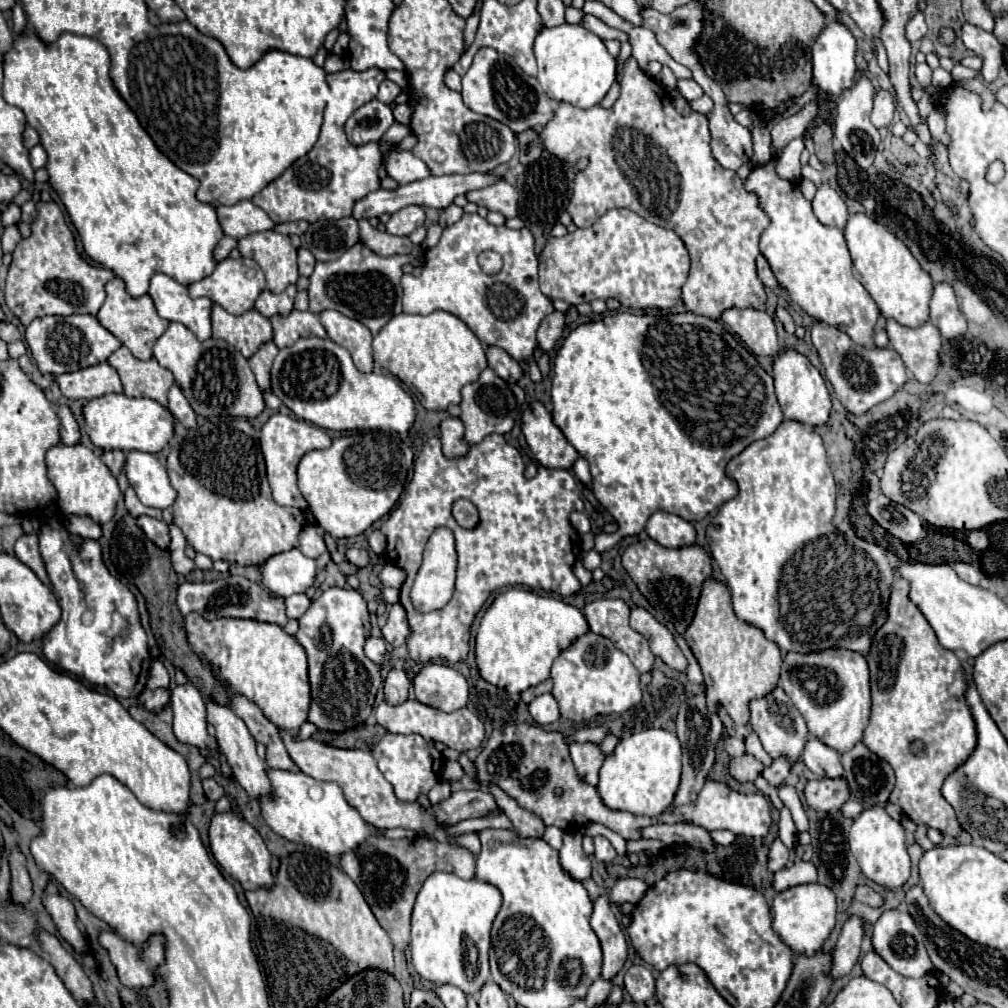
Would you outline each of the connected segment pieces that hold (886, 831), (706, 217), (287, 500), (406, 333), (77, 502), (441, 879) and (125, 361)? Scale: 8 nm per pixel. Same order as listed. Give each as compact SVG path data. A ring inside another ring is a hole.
M882 806L864 810L850 828L850 850L860 864L866 878L886 890L900 890L910 878L910 858L904 844L904 828L898 820L892 820Z
M634 58L624 64L622 92L612 108L592 106L582 110L562 102L540 134L546 140L548 152L564 164L574 166L580 158L588 158L588 166L576 172L568 204L568 212L578 228L592 226L612 208L628 208L662 228L674 230L686 244L692 266L682 288L682 302L688 312L718 320L726 308L764 308L766 292L756 274L754 260L760 254L758 238L770 224L768 216L760 210L758 198L744 190L738 174L722 168L714 160L706 116L698 112L690 116L678 114L664 88L648 74L640 72Z
M276 412L264 426L260 432L260 448L266 460L266 474L268 474L268 484L272 488L272 496L278 504L282 506L292 506L298 510L308 510L306 500L302 498L298 486L296 486L296 466L300 462L300 458L310 452L310 450L322 450L328 448L332 444L332 438L318 426L304 422L304 420L296 420L290 416L284 416L280 412Z
M432 312L428 316L398 314L374 338L374 364L396 376L420 400L426 410L446 410L450 404L460 404L460 390L464 384L478 380L480 372L488 366L480 340L472 330L450 312Z
M84 444L76 446L54 446L46 454L48 480L58 492L58 506L64 516L88 516L96 524L106 524L114 518L116 502L120 498L120 488L116 478L110 474L106 464L92 454Z
M448 872L430 874L412 910L410 954L414 970L436 986L454 984L464 994L478 994L482 984L490 980L490 928L500 906L502 894L488 882L478 878L462 880Z
M120 346L108 358L108 364L118 370L126 396L152 398L158 404L166 406L166 394L174 384L174 376L170 370L160 368L154 358L146 362L138 360L126 346Z

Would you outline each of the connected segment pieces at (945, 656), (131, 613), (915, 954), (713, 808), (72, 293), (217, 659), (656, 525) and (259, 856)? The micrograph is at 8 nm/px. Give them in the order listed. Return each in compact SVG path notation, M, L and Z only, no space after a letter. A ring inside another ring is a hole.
M898 576L888 604L888 620L876 632L868 654L872 716L862 742L896 772L892 804L900 806L916 824L936 828L942 836L958 836L962 826L940 788L946 776L974 752L978 740L974 716L970 716L966 704L966 674L956 654L940 646L932 626L908 598L908 592L910 582Z
M60 520L46 524L38 536L40 554L62 608L60 622L42 638L42 652L46 660L94 686L108 688L116 698L138 698L146 688L152 658L148 654L148 636L140 624L134 594L108 572L102 562L102 548L96 540L84 540L82 550L76 552L76 546L70 542ZM112 612L120 612L128 620L128 638L110 640L102 634L112 624Z
M896 908L882 912L882 916L878 918L878 922L874 924L874 928L872 928L872 946L886 960L886 964L890 968L894 968L896 972L900 972L902 976L920 978L920 976L926 976L928 972L934 970L932 962L928 958L928 952L924 948L922 934L916 928L914 920L910 918L910 914L900 912Z
M708 780L694 800L694 804L684 804L682 808L674 808L670 812L664 812L654 822L664 824L694 824L706 830L730 830L738 836L752 836L752 838L764 838L768 834L768 828L772 824L770 818L770 804L762 794L740 794L732 792L726 784Z
M38 202L38 218L32 224L32 236L26 240L20 240L16 250L12 252L12 264L8 268L6 286L4 286L4 298L6 306L20 318L24 326L28 326L38 316L70 316L70 314L96 314L106 298L104 286L108 280L114 278L114 272L106 268L94 268L88 262L84 262L76 252L76 242L66 226L64 214L56 206L56 202Z
M198 614L184 618L190 648L206 666L214 666L216 680L222 682L230 696L240 694L262 708L264 716L280 730L298 730L308 716L310 682L304 648L294 636L288 636L276 624L256 620L220 618L206 622Z
M668 512L652 514L646 524L646 532L664 548L684 548L696 542L694 526L684 518Z
M234 806L228 814L216 814L210 824L210 848L216 858L216 862L224 868L226 874L230 874L234 880L250 882L256 888L272 888L274 878L270 872L270 852L262 840L262 836L246 822L242 820Z

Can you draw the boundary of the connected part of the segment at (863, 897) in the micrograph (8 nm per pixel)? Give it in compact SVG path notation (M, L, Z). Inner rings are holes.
M858 886L854 898L856 898L858 902L870 906L870 908L880 908L880 906L884 904L884 896L880 896L878 892L874 892L874 890L868 888L868 886Z

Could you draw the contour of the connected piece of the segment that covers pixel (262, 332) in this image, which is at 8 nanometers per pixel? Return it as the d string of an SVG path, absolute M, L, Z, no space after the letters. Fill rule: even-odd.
M218 304L212 306L212 330L214 338L226 340L234 348L240 350L244 358L254 356L266 340L272 340L272 326L270 320L264 318L256 310L248 310L240 316L228 314Z

